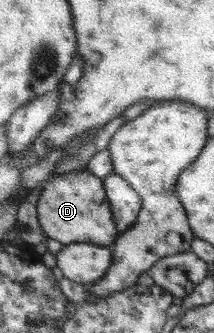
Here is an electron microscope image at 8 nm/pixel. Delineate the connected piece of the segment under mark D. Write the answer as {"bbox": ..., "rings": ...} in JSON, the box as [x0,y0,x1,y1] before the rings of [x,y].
{"bbox":[37,170,121,248],"rings":[[[89,170],[63,173],[53,177],[52,180],[49,179],[41,191],[37,208],[39,208],[39,222],[45,234],[63,245],[84,242],[112,248],[121,234],[115,224],[103,178],[99,178]]]}

